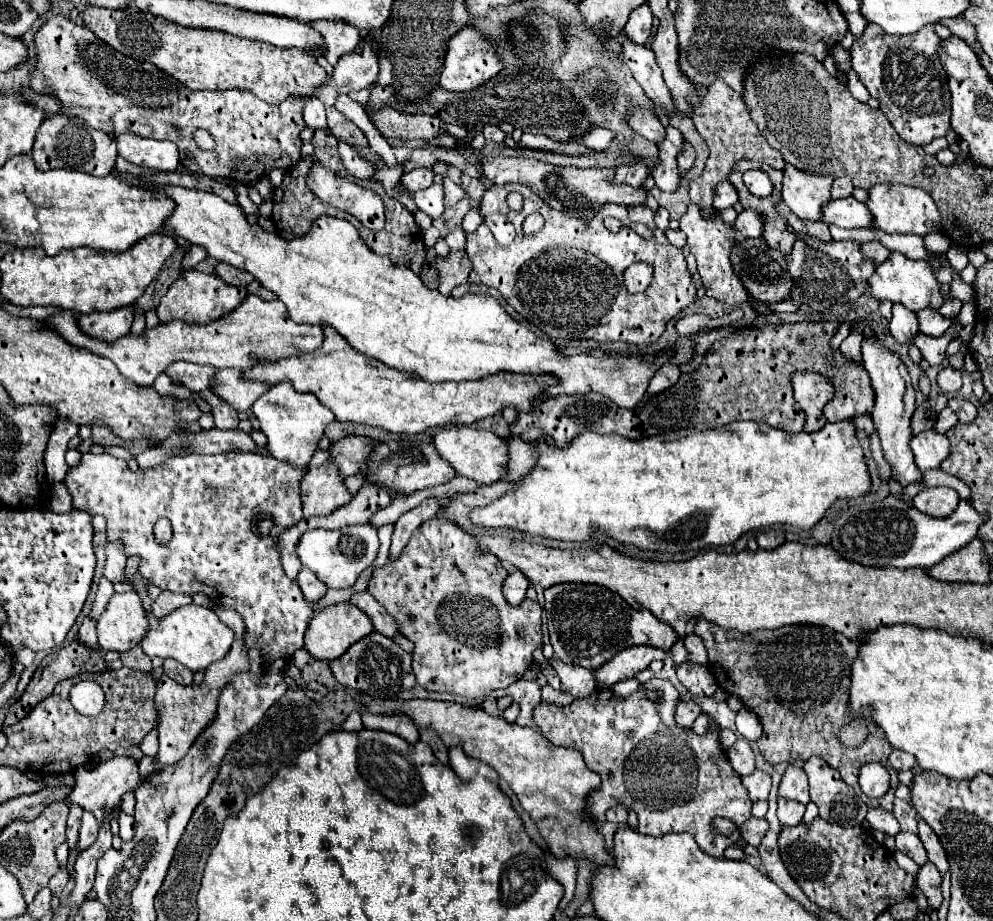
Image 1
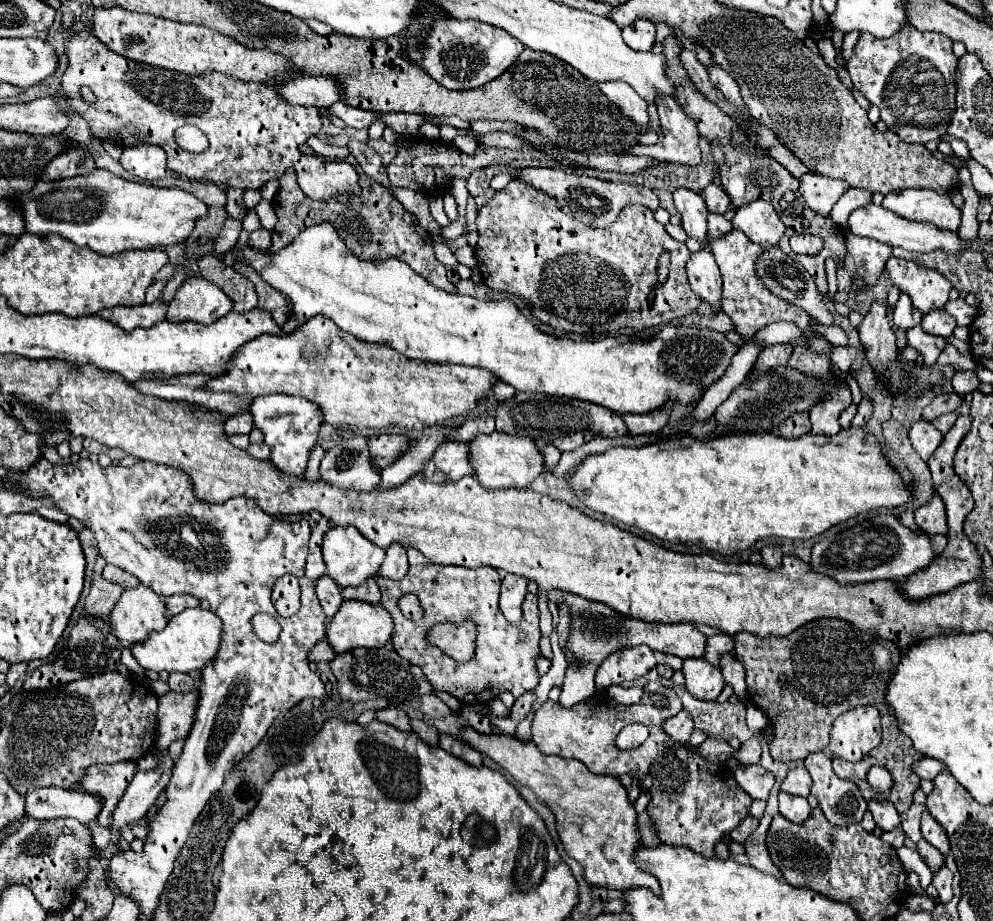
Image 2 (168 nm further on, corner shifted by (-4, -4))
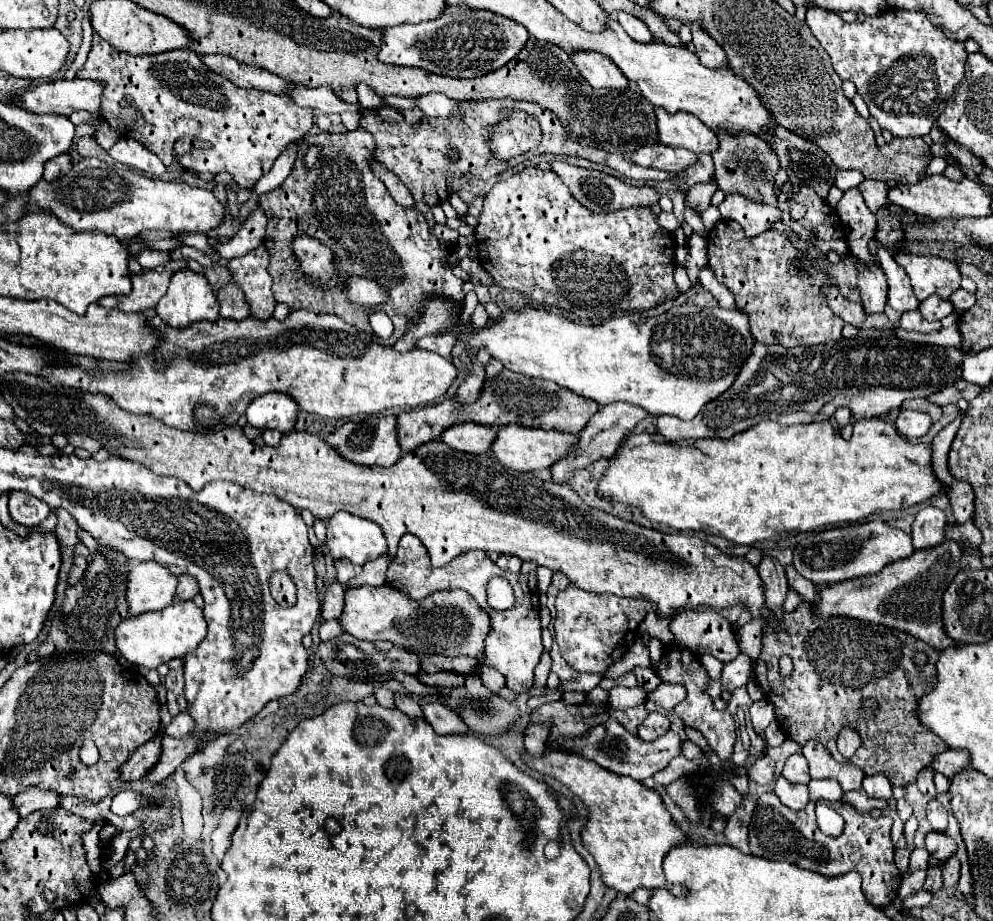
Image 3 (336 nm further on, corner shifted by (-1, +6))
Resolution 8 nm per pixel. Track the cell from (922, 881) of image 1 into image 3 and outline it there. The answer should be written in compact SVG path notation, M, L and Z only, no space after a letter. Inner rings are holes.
M951 856L951 858L947 858L945 862L943 862L943 886L945 888L951 888L951 886L955 886L957 884L957 880L959 880L959 860L957 860L957 856Z

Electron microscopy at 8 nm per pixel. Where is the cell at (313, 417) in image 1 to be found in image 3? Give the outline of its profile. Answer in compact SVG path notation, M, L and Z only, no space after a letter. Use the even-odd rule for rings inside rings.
M263 394L257 396L247 406L247 422L259 430L273 428L281 434L291 434L295 430L295 422L299 416L297 402L289 398L289 394Z

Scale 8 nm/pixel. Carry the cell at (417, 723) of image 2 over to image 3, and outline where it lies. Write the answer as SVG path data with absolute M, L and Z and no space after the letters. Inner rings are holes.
M397 694L395 704L397 704L397 708L399 708L403 714L407 714L409 718L423 718L421 706L419 706L411 696L407 696L407 694Z

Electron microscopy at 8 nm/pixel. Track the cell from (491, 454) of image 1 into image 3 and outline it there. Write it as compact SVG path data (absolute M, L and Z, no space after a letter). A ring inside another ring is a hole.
M503 426L497 430L497 436L491 444L491 454L495 462L501 464L503 468L519 472L537 472L555 464L575 444L577 434L561 434L557 430L529 430L527 426Z

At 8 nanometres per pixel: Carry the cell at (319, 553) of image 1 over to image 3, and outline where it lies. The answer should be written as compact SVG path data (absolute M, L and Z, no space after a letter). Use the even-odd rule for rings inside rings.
M337 512L327 520L327 550L333 560L349 560L363 566L387 552L385 536L375 522L365 522L349 512Z

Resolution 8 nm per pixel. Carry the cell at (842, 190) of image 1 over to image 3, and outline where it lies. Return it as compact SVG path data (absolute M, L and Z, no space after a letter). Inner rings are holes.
M865 180L859 184L859 192L865 198L865 204L869 206L869 210L877 210L877 206L887 204L887 184L885 182L877 182L877 180Z

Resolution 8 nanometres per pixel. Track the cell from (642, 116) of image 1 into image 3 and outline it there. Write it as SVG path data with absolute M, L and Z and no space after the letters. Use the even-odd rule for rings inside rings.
M573 54L571 58L579 68L581 76L593 88L617 88L617 90L629 88L629 80L603 54Z

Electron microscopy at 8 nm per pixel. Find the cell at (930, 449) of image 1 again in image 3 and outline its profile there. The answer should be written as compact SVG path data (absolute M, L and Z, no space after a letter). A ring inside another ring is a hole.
M901 410L897 420L895 420L895 426L897 430L907 436L907 438L921 438L929 432L933 420L929 418L929 414L923 414L923 412L915 412L915 410Z

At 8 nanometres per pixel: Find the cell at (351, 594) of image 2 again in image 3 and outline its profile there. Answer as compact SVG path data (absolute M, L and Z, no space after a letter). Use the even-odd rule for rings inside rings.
M335 562L335 568L337 568L337 580L345 586L351 578L359 576L361 574L361 566L353 566L351 562Z

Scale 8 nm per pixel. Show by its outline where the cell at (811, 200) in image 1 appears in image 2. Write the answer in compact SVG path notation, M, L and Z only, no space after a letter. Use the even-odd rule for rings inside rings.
M802 176L800 178L800 194L808 208L818 214L828 216L832 206L850 186L844 180L832 180L824 176Z

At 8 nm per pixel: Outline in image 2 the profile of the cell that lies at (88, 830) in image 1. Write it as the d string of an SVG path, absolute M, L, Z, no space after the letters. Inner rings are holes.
M156 748L156 756L160 758L160 764L154 770L136 772L134 780L124 792L124 798L118 802L118 808L114 810L114 816L112 816L114 822L110 828L122 828L124 824L144 818L146 812L156 804L156 800L168 786L174 760L170 758L168 750L162 750L162 748Z

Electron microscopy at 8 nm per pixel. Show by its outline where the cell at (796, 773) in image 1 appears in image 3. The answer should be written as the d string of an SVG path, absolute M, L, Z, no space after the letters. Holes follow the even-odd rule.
M793 754L787 758L783 766L783 778L787 778L791 784L807 784L811 780L803 754Z

